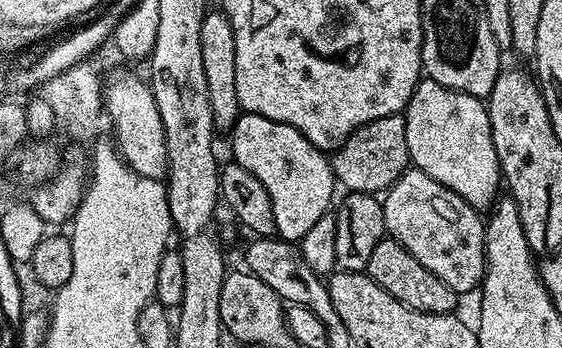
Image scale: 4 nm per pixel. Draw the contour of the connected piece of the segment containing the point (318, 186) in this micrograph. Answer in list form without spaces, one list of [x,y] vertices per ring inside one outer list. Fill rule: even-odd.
[[[247,112],[239,115],[232,129],[232,135],[234,135],[233,159],[240,166],[244,166],[244,170],[248,170],[248,174],[256,174],[256,178],[260,178],[264,190],[268,190],[268,198],[272,202],[272,218],[276,218],[277,235],[284,240],[301,242],[304,234],[308,234],[308,229],[325,212],[331,211],[330,199],[334,196],[336,181],[334,172],[330,169],[329,159],[319,148],[312,146],[312,142],[308,142],[308,138],[304,138],[304,134],[300,134],[300,130],[296,130],[284,122],[264,118],[260,114]]]

